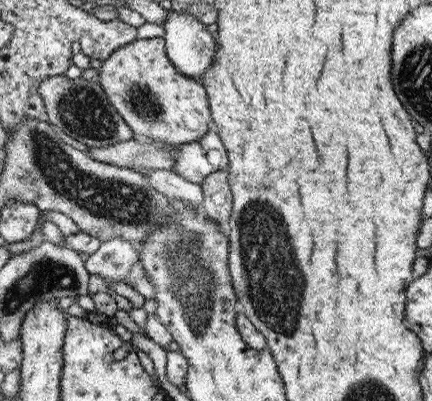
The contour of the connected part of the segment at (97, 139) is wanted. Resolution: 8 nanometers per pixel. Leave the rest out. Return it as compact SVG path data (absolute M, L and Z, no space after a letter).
M59 74L45 77L39 84L39 91L45 103L48 123L85 146L103 148L133 140L132 130L113 108L99 81L83 79L81 76L70 79L65 74Z

